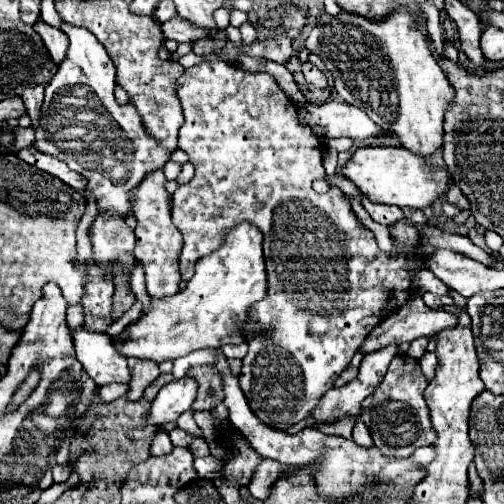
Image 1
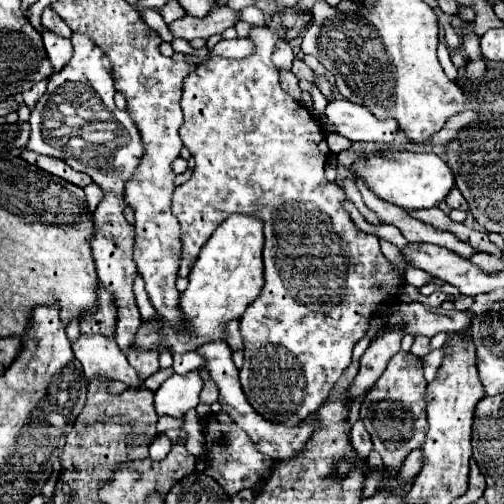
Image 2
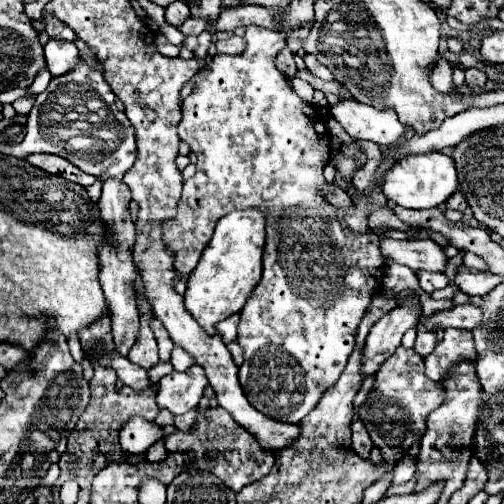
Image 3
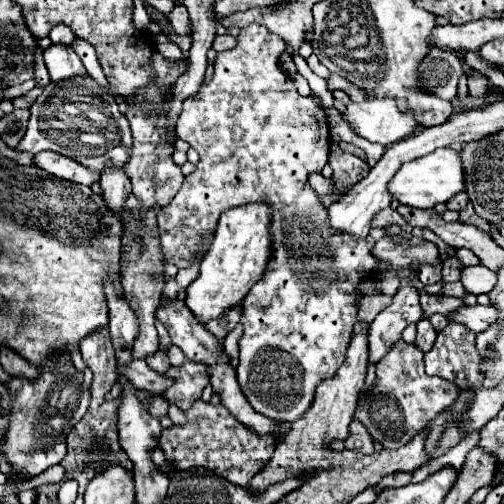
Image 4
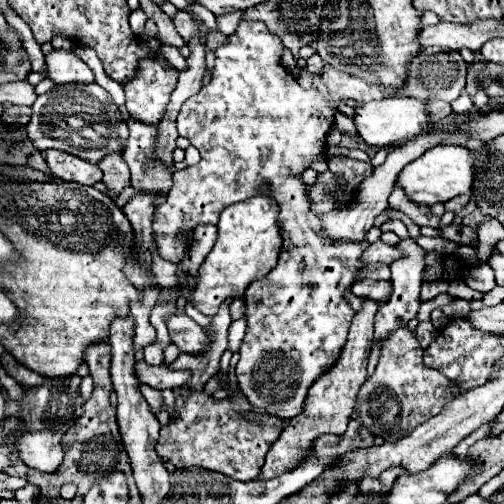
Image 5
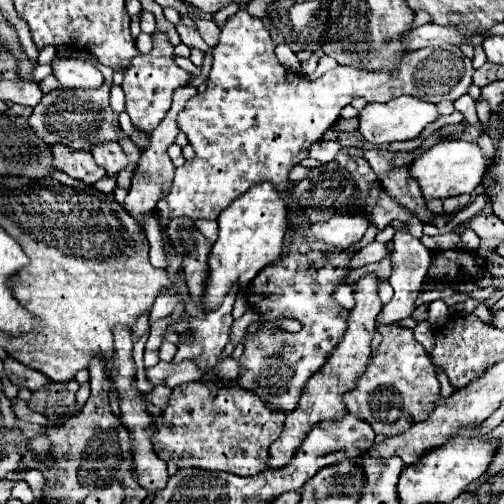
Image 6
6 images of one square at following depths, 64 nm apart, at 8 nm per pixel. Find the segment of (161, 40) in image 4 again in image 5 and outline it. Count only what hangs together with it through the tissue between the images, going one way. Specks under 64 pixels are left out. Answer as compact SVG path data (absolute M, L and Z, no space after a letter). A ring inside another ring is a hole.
M162 44L162 46L160 46L160 50L164 52L166 60L168 60L172 66L176 66L178 70L184 70L184 68L186 68L186 58L180 54L180 50L178 50L178 48L168 46L168 44Z

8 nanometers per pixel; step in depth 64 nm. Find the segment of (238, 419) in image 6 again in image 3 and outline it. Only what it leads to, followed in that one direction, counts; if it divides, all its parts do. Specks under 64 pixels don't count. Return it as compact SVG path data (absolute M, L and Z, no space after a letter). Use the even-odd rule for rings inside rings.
M198 408L198 424L192 434L184 432L174 432L166 440L166 448L170 452L182 450L190 454L190 464L188 470L192 468L202 468L212 474L216 474L228 488L234 492L240 492L240 488L252 484L252 480L260 480L260 476L266 476L272 470L274 464L274 454L262 450L252 434L248 434L236 420L224 410L224 408Z

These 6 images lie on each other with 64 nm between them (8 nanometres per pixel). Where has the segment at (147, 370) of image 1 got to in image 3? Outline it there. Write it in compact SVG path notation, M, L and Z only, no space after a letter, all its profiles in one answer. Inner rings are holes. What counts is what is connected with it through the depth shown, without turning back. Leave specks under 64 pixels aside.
M146 298L138 300L138 310L140 310L140 336L136 340L136 344L132 346L128 360L140 368L150 370L152 366L158 364L158 346L156 346L156 338L148 326L150 322L150 312L152 306Z

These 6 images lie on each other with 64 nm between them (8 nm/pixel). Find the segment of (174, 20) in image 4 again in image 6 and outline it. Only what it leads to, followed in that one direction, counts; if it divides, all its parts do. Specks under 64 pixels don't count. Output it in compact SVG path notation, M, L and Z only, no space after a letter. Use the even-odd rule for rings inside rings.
M180 16L180 24L176 26L176 30L178 30L178 34L180 34L180 38L182 38L182 42L186 46L198 48L202 52L208 52L210 50L210 46L202 40L202 36L200 36L200 32L196 28L196 22L190 16Z

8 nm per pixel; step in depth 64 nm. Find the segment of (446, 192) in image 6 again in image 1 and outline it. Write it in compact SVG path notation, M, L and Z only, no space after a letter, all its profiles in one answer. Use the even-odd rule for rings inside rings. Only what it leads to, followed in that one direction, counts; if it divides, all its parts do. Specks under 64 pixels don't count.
M358 148L354 156L344 164L342 176L350 180L370 202L394 204L400 208L426 208L448 190L448 174L444 170L426 164L420 156L414 156L404 148Z

